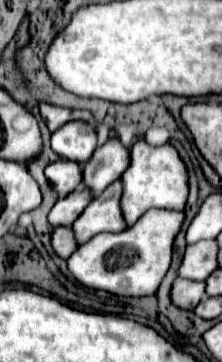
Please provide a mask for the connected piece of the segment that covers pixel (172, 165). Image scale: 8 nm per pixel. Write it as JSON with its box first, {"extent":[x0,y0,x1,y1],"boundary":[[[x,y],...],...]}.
{"extent":[121,139,187,225],"boundary":[[[143,139],[137,141],[131,149],[131,163],[127,171],[121,175],[123,195],[121,195],[121,211],[127,225],[133,225],[145,211],[159,207],[171,211],[183,211],[187,201],[187,167],[181,161],[179,153],[173,145],[165,143],[161,147],[147,145]]]}

